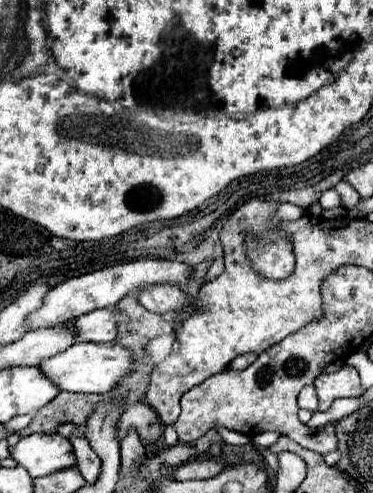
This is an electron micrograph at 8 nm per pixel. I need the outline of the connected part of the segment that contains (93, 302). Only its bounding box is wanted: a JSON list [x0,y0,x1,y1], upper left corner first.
[28,259,190,329]

